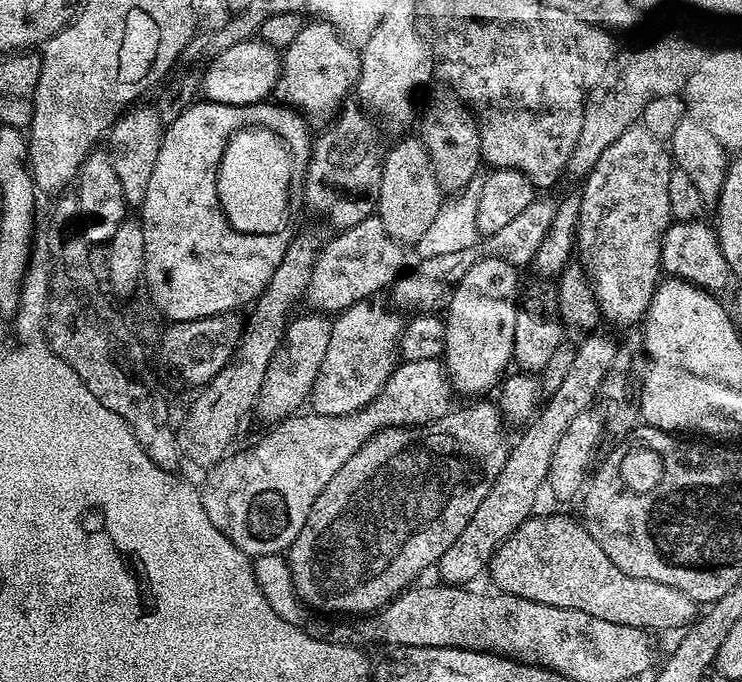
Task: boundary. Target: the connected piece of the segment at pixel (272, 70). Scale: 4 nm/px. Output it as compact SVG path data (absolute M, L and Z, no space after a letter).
M259 38L235 43L230 50L223 51L207 62L204 80L202 76L198 84L199 91L205 101L214 104L263 104L275 93L281 59L281 53L277 49L262 43Z

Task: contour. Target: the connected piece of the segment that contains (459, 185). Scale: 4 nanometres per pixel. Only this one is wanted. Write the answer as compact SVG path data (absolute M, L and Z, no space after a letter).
M445 94L445 96L436 96L424 108L424 113L419 113L418 124L420 120L420 132L418 139L424 143L424 149L430 162L432 163L432 173L438 182L438 186L445 193L456 194L468 187L477 179L476 171L482 168L480 159L480 128L476 125L476 118L465 105L461 104L455 96Z

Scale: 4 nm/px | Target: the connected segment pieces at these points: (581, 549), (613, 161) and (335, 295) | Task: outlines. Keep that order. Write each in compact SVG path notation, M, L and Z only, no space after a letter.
M533 515L526 522L522 522L522 526L514 530L511 538L502 544L493 556L490 573L492 572L493 578L496 579L495 587L499 591L545 603L550 607L582 610L583 613L617 623L619 626L634 626L647 630L680 627L683 629L697 619L697 601L682 594L682 590L674 590L674 586L666 586L662 582L646 578L634 578L618 570L618 566L610 562L606 550L602 550L600 543L589 534L583 523L579 524L568 516L540 515Z
M633 126L624 131L614 146L602 152L602 158L598 158L583 181L575 247L605 321L617 320L628 328L631 324L639 325L648 315L656 285L662 280L660 251L664 232L673 223L670 210L673 167L665 143L643 126Z
M375 214L358 222L358 226L343 229L329 244L327 241L321 247L320 257L312 267L310 286L306 293L307 303L312 303L311 307L321 314L339 314L358 302L372 300L375 292L380 292L383 288L391 289L401 273L405 271L404 251L406 251L405 245L385 230L379 216Z

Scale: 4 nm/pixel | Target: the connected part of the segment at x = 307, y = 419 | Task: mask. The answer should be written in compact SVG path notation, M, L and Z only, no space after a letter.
M404 360L397 363L386 386L376 396L374 402L367 404L360 412L345 416L317 416L315 414L297 414L287 416L279 421L268 436L261 438L257 444L244 448L241 452L233 451L218 464L211 465L203 483L207 495L206 514L210 514L210 522L246 553L249 558L283 553L291 548L294 538L302 530L318 494L326 490L326 482L342 470L342 466L372 436L377 436L384 428L410 428L435 424L447 416L453 407L454 389L448 378L448 370L440 360Z

